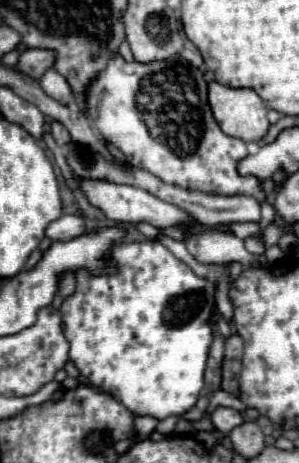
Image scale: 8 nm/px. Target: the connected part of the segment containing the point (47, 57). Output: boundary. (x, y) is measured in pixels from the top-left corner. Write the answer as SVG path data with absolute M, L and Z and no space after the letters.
M28 48L20 54L16 68L22 74L38 80L48 68L54 66L54 60L56 60L56 52L50 52L48 48Z

